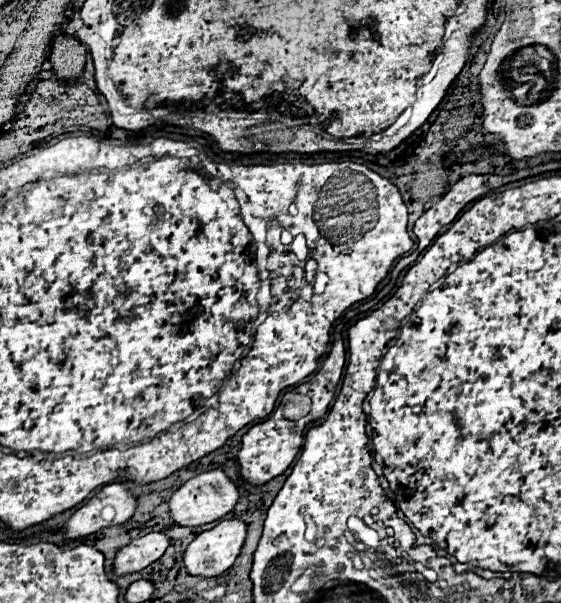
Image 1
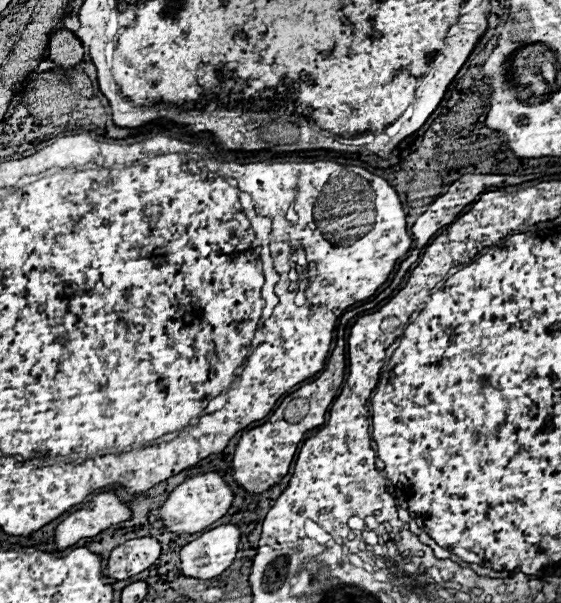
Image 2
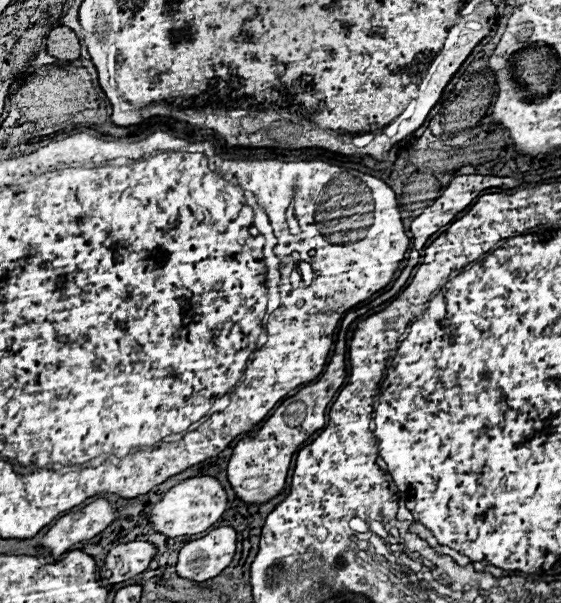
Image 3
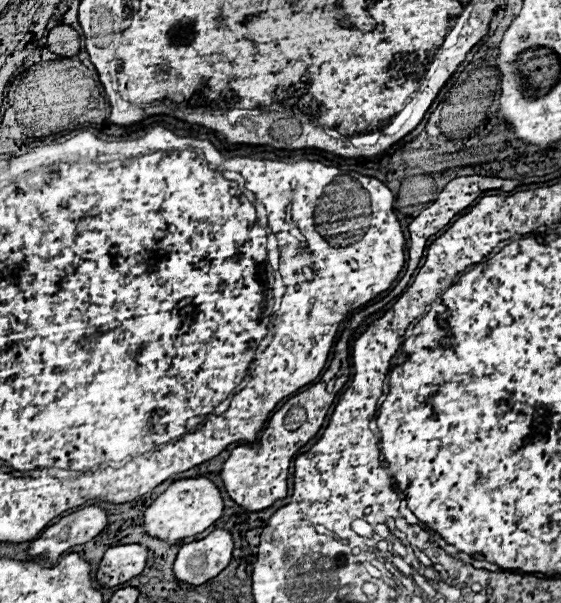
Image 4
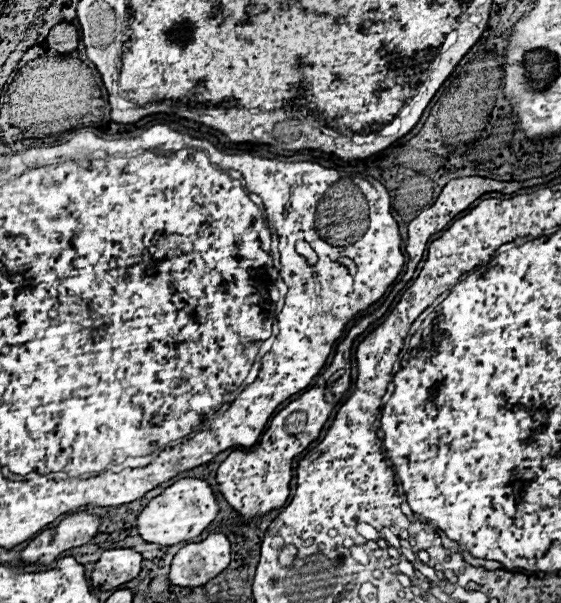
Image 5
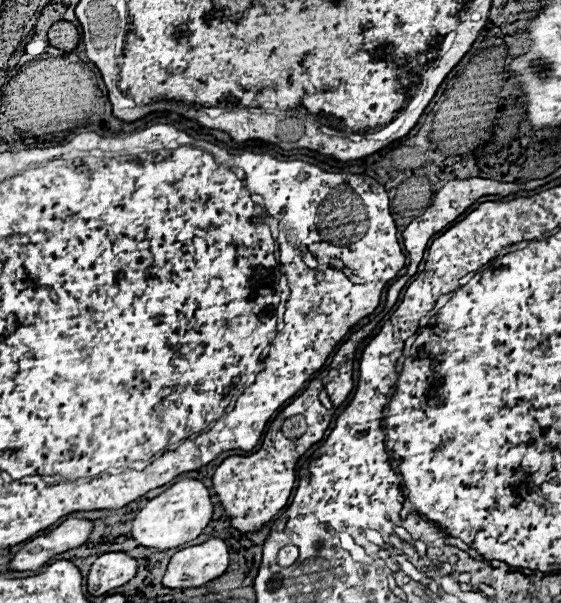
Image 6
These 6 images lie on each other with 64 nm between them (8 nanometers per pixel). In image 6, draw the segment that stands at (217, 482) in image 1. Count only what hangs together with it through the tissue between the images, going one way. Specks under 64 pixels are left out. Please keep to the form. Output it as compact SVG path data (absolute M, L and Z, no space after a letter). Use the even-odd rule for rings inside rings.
M182 478L172 488L168 488L166 492L162 492L156 498L152 498L136 514L136 518L132 520L132 532L130 534L138 542L138 546L158 548L158 550L176 548L184 542L194 540L198 534L202 534L202 530L210 522L212 510L214 508L212 508L212 502L210 502L208 488L200 480Z

